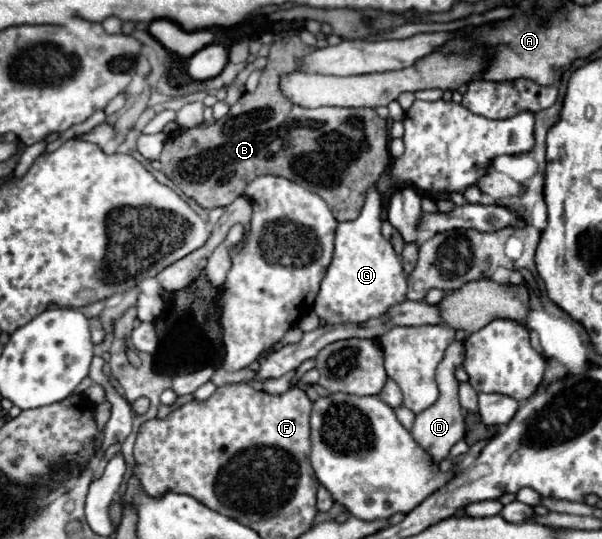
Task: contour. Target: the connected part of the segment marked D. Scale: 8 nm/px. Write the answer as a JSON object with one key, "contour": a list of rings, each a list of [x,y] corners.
{"contour":[[[453,342],[447,346],[445,350],[445,356],[443,360],[439,362],[437,366],[437,374],[435,374],[435,380],[437,380],[437,386],[439,386],[439,398],[435,404],[431,404],[427,410],[419,412],[415,416],[415,432],[411,432],[413,440],[433,458],[433,462],[441,462],[449,456],[449,450],[453,448],[453,444],[457,444],[463,436],[465,436],[465,422],[463,422],[463,414],[461,414],[461,406],[459,406],[459,398],[457,398],[457,388],[459,388],[459,382],[455,378],[455,368],[463,362],[465,358],[465,348],[463,348],[463,342]]]}

